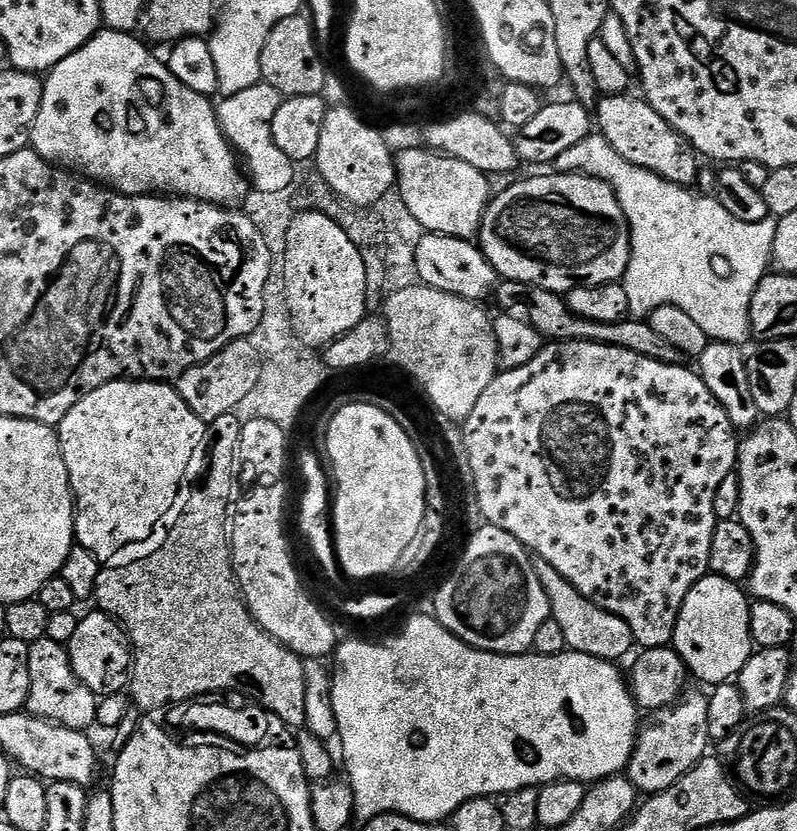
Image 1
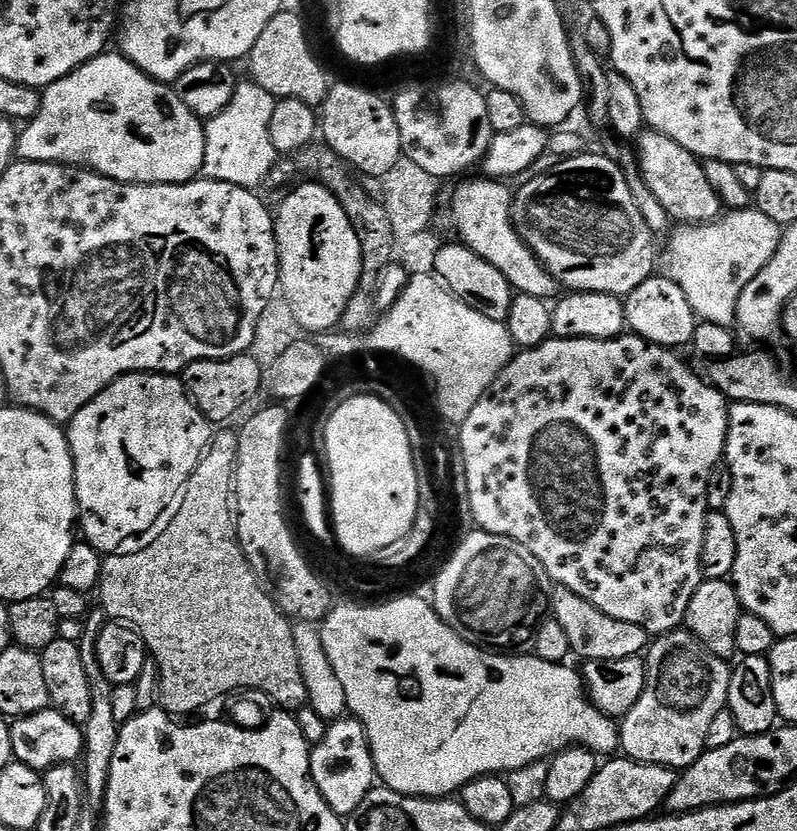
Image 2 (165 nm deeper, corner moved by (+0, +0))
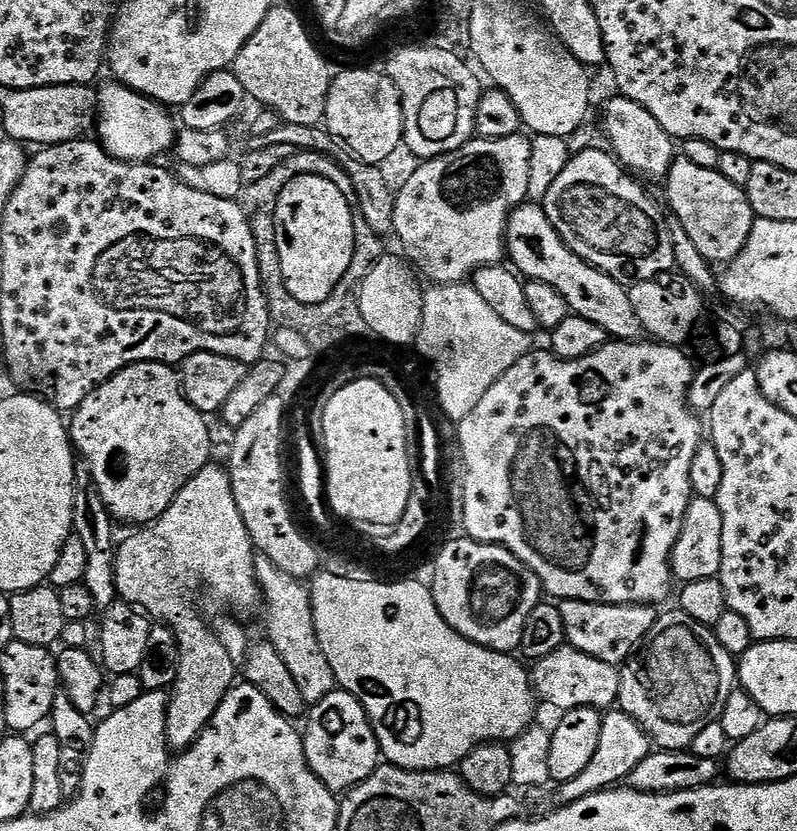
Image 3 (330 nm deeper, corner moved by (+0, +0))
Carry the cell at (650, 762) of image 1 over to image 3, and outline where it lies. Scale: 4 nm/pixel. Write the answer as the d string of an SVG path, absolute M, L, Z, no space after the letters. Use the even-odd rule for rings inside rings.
M673 610L657 615L654 626L638 651L629 656L620 668L619 711L630 714L634 722L652 739L657 749L665 752L683 752L691 749L694 738L706 726L717 723L726 706L726 698L738 684L737 661L718 642L709 625L694 622L686 613Z

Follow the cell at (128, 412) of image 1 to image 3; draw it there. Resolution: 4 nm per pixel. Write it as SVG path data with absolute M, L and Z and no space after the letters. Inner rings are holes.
M146 362L145 364L132 364L129 368L122 369L118 374L114 374L110 377L102 386L98 386L92 391L86 398L86 402L82 402L79 408L71 413L70 439L75 451L79 453L82 460L82 455L84 455L83 463L92 472L92 481L96 483L96 489L100 492L102 502L106 502L106 506L113 517L115 517L117 521L125 520L128 524L136 524L132 526L148 526L159 520L160 515L170 506L170 502L174 502L174 498L180 493L182 486L186 486L186 482L190 482L190 478L194 478L194 474L198 474L198 470L205 468L213 459L212 453L214 453L214 447L210 440L209 425L205 413L199 412L198 409L185 398L184 387L180 384L179 371L170 364Z

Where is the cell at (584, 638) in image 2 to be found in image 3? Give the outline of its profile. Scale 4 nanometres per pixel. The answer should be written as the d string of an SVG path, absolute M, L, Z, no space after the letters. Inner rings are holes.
M562 600L559 601L558 607L562 614L562 626L566 626L565 641L582 654L590 654L590 658L598 658L602 662L617 666L623 665L644 643L658 615L655 607L645 604L595 604L581 600Z

